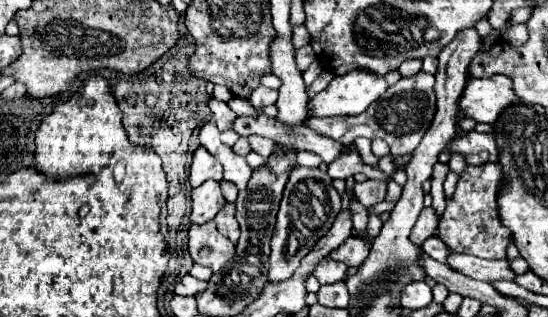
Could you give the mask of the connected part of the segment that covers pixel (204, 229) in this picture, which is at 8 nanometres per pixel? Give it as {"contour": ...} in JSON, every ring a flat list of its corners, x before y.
{"contour":[[216,223,190,225,188,229,188,253,194,263,202,267,210,267,212,271,220,271,234,257,234,245,228,237,220,235]]}

